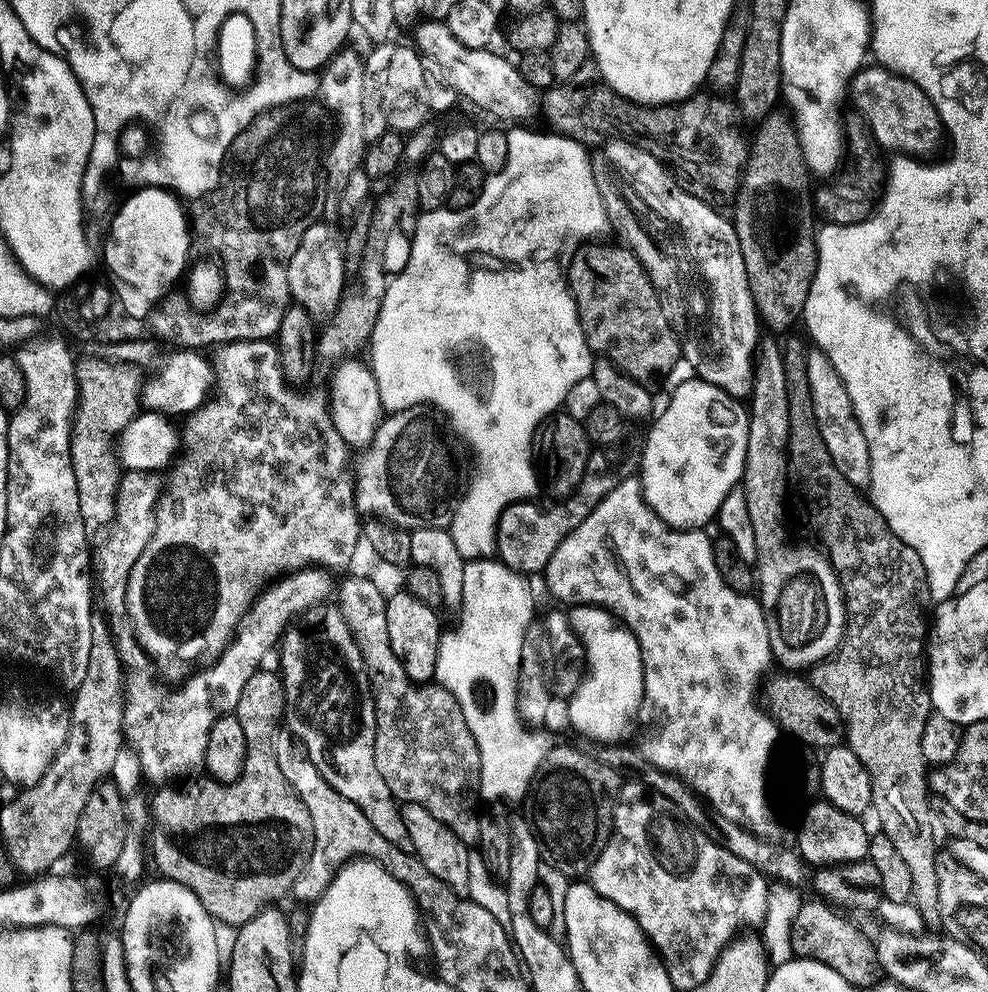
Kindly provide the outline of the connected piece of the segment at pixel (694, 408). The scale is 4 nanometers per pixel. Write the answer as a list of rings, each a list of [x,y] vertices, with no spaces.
[[[691,378],[692,380],[684,380],[672,392],[672,397],[668,400],[668,405],[659,412],[651,421],[652,429],[648,432],[648,437],[644,440],[644,453],[638,456],[638,479],[646,502],[651,506],[658,518],[665,520],[672,528],[681,530],[700,530],[717,519],[720,515],[720,507],[722,502],[726,502],[726,494],[730,494],[730,490],[734,490],[744,479],[744,467],[746,466],[746,438],[748,437],[748,410],[747,407],[737,397],[726,394],[718,386],[714,386],[710,382],[699,378]]]

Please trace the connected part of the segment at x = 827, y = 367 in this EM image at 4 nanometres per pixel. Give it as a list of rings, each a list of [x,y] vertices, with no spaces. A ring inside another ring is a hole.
[[[812,350],[808,352],[806,362],[806,378],[810,386],[810,398],[814,402],[814,418],[818,422],[818,431],[826,441],[826,450],[838,466],[842,478],[855,488],[867,489],[870,478],[870,446],[866,446],[866,434],[862,434],[862,426],[854,414],[854,406],[850,402],[850,394],[846,394],[846,386],[842,378],[838,378],[838,370],[830,362],[825,352]]]

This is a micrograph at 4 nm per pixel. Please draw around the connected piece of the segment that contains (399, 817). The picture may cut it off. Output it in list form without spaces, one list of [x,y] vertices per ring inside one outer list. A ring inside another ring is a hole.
[[[325,607],[324,632],[312,632],[308,636],[308,644],[288,644],[281,647],[279,675],[284,681],[284,720],[293,732],[295,739],[304,747],[310,762],[318,766],[318,774],[338,790],[350,802],[354,802],[370,818],[374,830],[386,838],[394,846],[411,849],[410,830],[406,830],[406,822],[401,805],[393,796],[390,786],[386,786],[386,778],[376,765],[374,758],[374,742],[376,741],[376,697],[372,690],[372,677],[364,665],[362,650],[350,630],[344,613],[339,607]]]

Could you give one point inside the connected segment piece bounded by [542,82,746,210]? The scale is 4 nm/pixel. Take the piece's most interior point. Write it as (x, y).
(699, 140)

